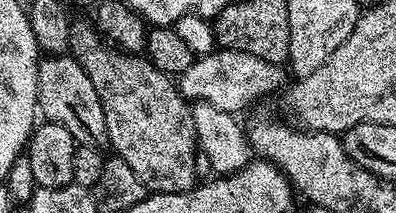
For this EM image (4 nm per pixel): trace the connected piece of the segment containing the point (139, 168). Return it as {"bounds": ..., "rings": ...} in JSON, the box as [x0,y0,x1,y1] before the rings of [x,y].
{"bounds":[69,28,197,193],"rings":[[[76,28],[71,35],[69,53],[79,61],[89,75],[94,90],[100,97],[104,108],[105,124],[108,128],[107,140],[113,148],[114,156],[120,157],[133,169],[133,173],[151,193],[184,193],[194,189],[197,184],[195,175],[195,155],[197,142],[194,131],[192,106],[179,92],[176,82],[170,76],[147,60],[146,56],[126,53],[101,36],[98,28]]]}

